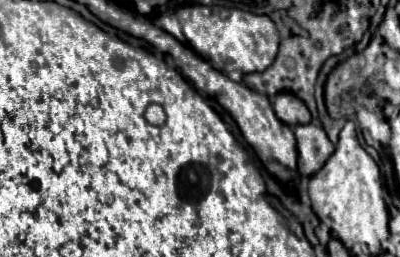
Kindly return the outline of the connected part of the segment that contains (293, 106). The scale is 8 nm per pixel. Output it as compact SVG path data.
M277 93L275 95L275 101L273 101L273 109L275 109L275 115L295 127L295 125L303 125L303 123L309 123L311 121L311 113L309 109L305 107L305 103L293 95L293 93Z

